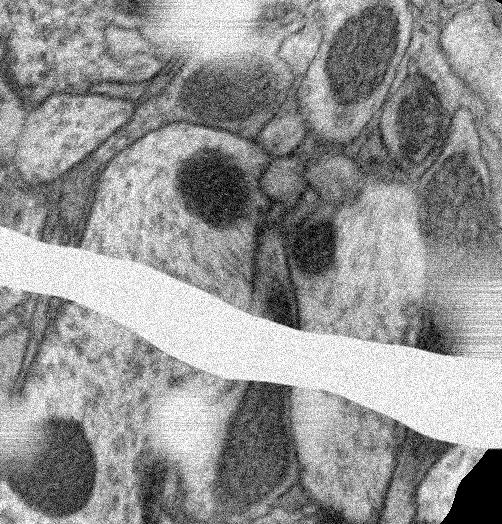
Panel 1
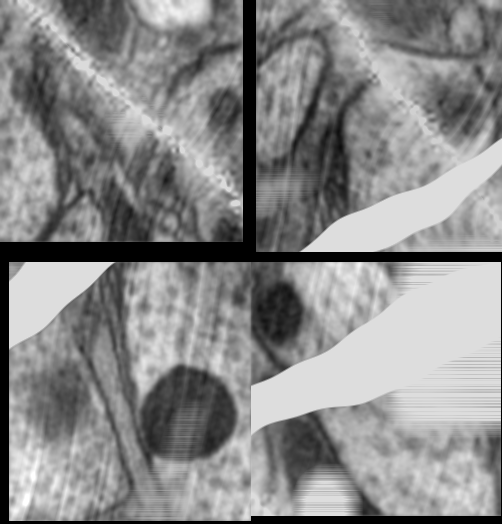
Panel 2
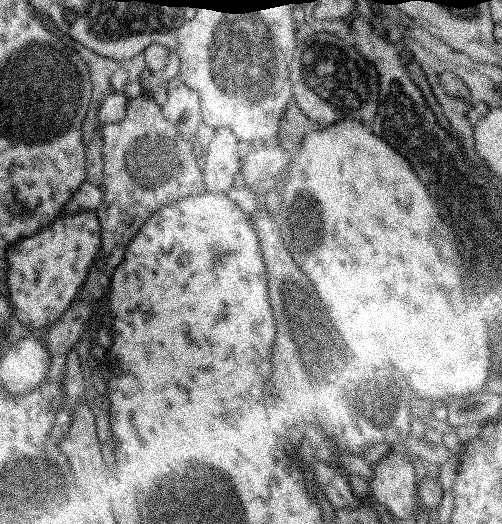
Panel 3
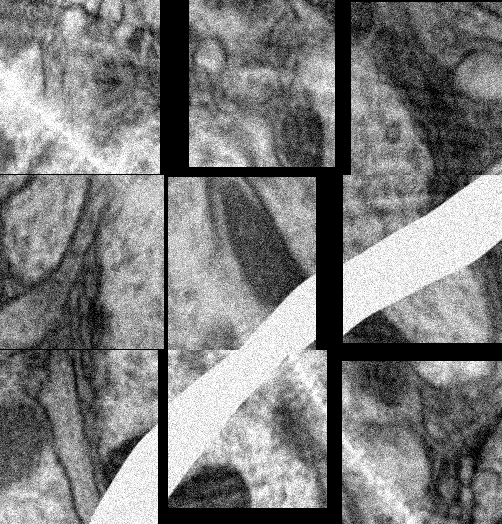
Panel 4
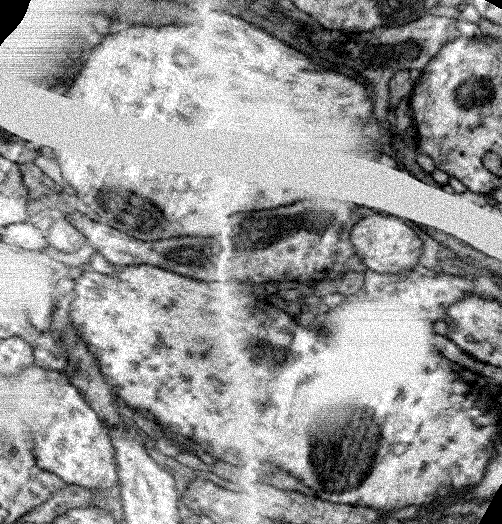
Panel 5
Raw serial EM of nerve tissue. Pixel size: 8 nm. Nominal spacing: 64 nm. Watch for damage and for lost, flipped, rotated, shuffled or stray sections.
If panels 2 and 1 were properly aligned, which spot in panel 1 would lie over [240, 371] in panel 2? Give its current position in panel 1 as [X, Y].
[111, 465]

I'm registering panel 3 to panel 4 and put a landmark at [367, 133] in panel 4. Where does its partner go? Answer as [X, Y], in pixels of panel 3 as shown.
[376, 202]

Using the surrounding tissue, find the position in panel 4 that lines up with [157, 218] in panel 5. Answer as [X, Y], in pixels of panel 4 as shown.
[307, 161]

